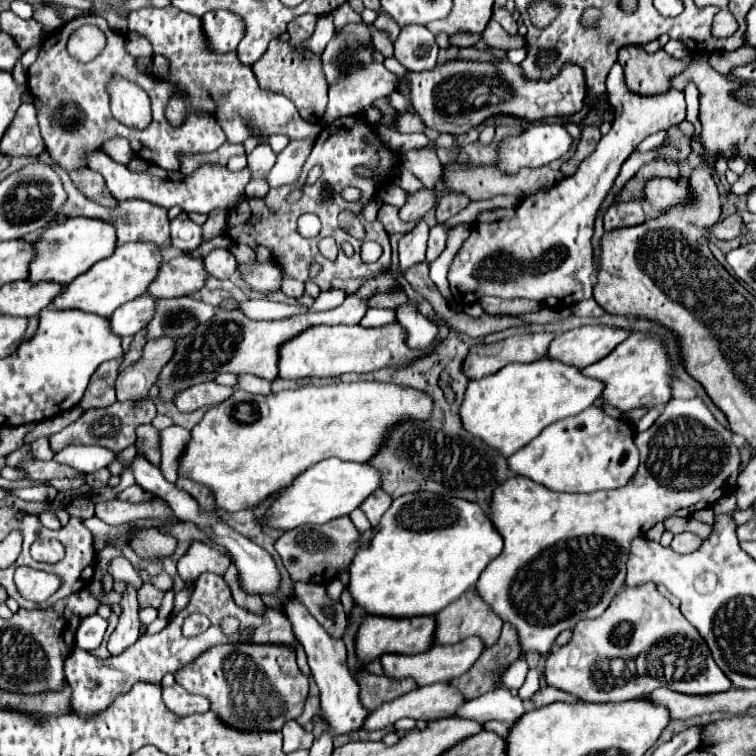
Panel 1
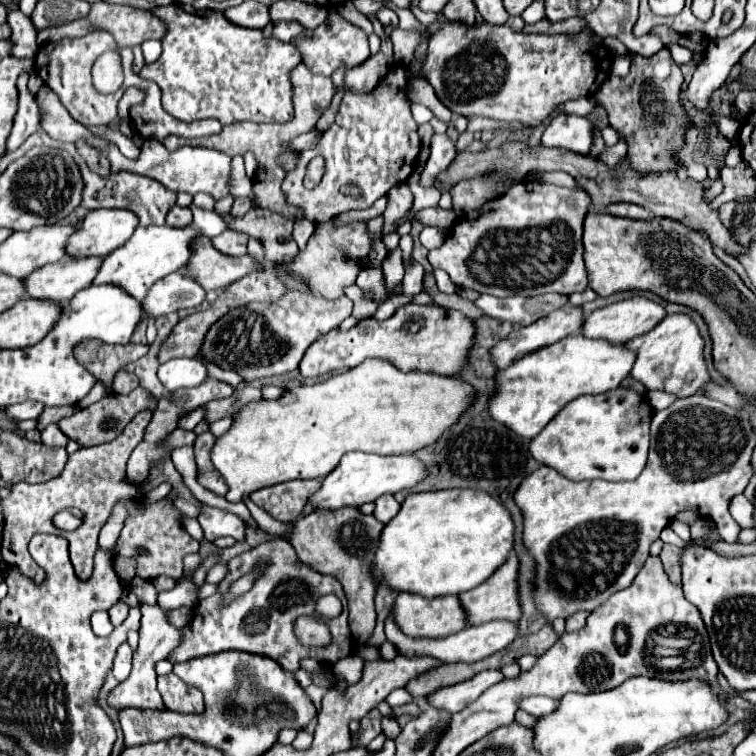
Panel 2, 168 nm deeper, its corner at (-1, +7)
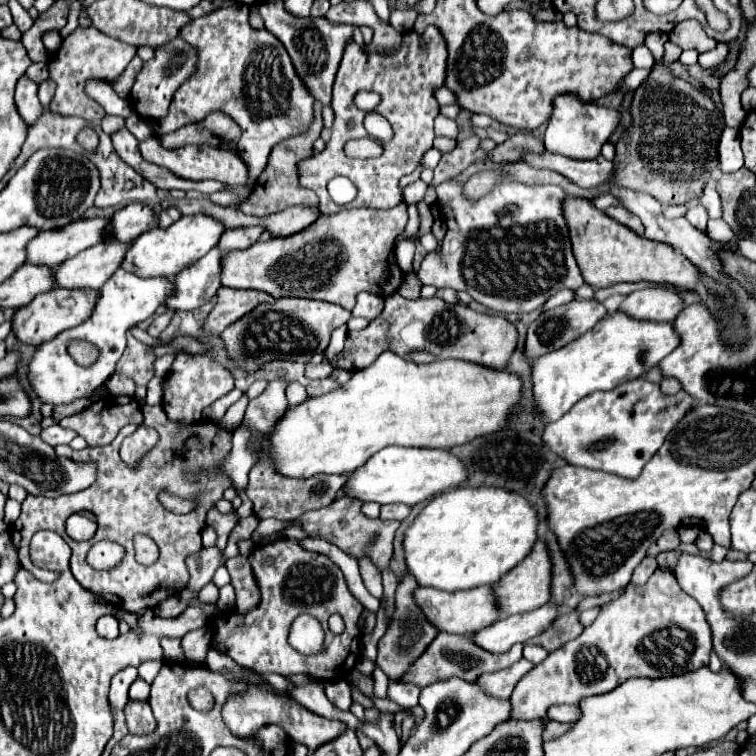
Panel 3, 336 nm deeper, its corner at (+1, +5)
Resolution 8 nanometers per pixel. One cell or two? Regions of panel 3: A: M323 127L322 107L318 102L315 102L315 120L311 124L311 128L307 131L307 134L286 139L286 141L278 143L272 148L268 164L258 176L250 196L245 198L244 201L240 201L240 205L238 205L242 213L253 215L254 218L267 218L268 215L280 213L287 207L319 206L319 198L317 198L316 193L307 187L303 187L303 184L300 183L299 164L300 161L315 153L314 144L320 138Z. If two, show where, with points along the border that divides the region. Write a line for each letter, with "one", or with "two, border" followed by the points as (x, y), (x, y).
A: one

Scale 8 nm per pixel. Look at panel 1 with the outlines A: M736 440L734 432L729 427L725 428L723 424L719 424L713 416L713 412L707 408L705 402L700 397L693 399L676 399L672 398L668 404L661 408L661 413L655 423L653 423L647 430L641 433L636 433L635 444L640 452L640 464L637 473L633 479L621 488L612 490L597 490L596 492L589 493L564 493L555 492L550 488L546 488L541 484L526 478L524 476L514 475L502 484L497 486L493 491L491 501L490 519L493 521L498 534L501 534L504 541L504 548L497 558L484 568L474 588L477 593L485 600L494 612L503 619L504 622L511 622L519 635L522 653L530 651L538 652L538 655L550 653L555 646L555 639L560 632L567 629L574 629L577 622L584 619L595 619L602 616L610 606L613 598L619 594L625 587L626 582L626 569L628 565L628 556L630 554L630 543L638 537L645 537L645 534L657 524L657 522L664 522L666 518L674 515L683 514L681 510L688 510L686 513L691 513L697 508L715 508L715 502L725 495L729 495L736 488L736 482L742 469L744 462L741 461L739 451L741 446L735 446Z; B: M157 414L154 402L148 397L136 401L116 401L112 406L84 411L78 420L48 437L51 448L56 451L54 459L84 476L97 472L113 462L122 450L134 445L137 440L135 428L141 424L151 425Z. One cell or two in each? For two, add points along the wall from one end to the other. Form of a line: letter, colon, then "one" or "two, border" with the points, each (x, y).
A: one
B: two, border (56, 451), (71, 444), (81, 444), (101, 445), (118, 454)

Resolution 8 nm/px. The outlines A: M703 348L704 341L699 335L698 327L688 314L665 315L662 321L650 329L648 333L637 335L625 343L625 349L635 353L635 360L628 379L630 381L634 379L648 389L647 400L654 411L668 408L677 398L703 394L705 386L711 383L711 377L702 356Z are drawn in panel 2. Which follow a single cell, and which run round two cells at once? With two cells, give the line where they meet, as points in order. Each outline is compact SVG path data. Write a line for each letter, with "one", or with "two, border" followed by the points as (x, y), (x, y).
A: two, border (648, 391), (664, 390), (673, 394), (676, 398)

